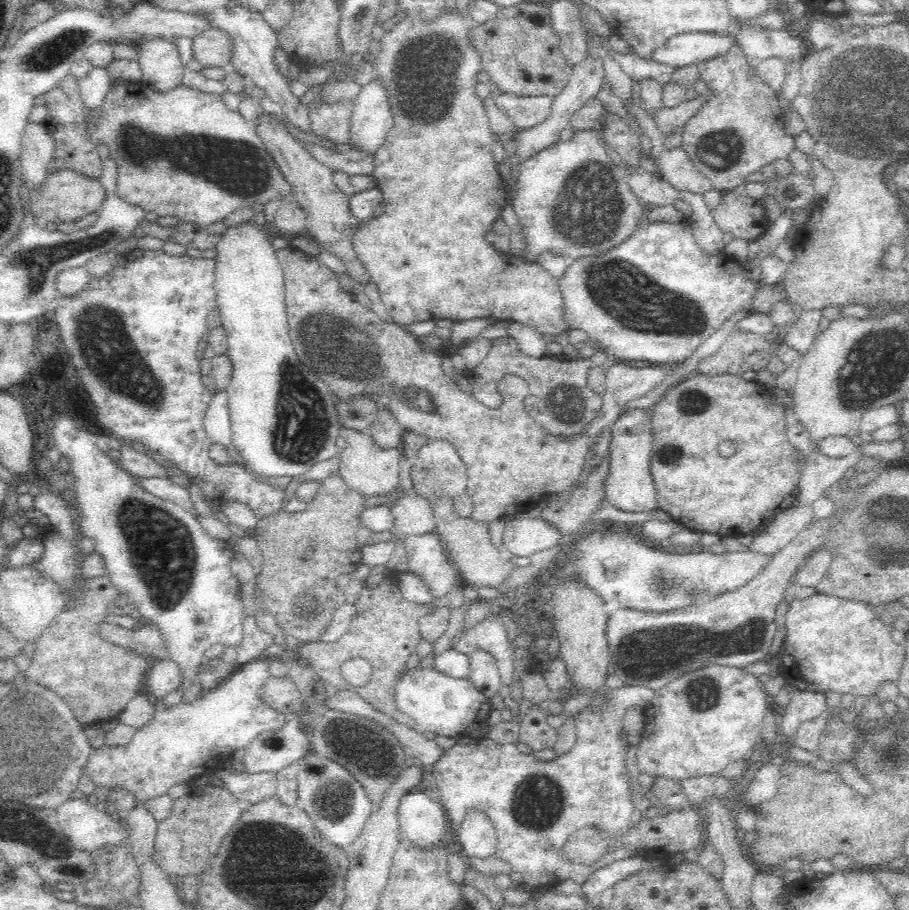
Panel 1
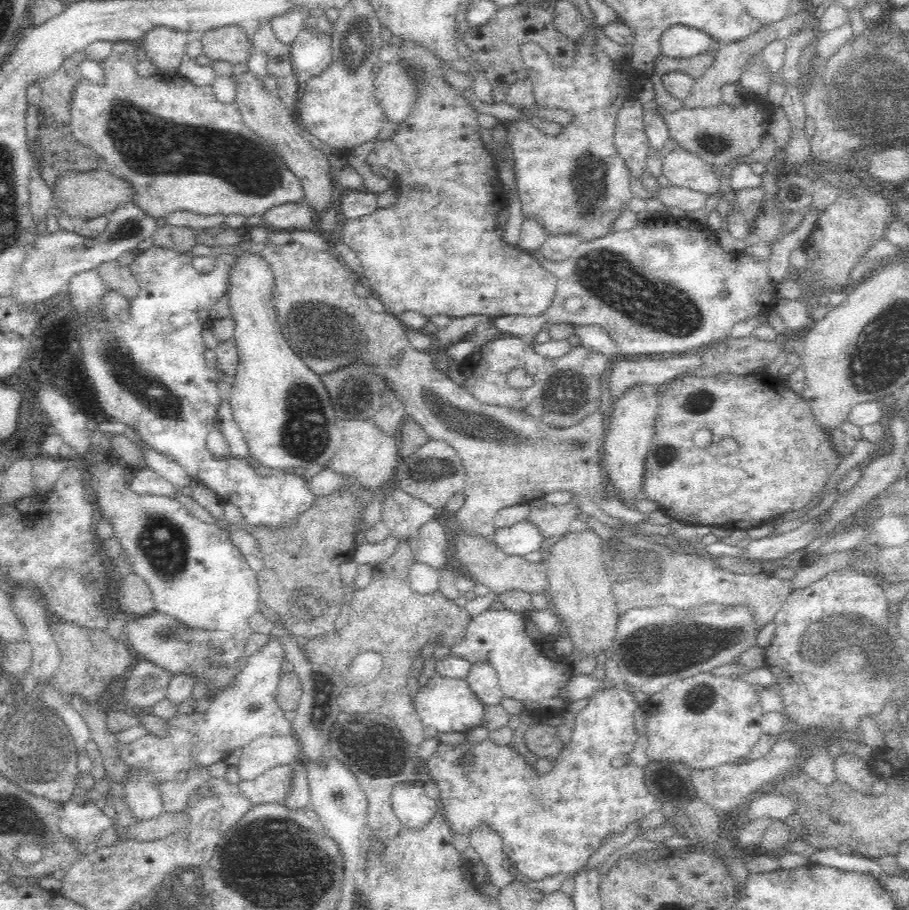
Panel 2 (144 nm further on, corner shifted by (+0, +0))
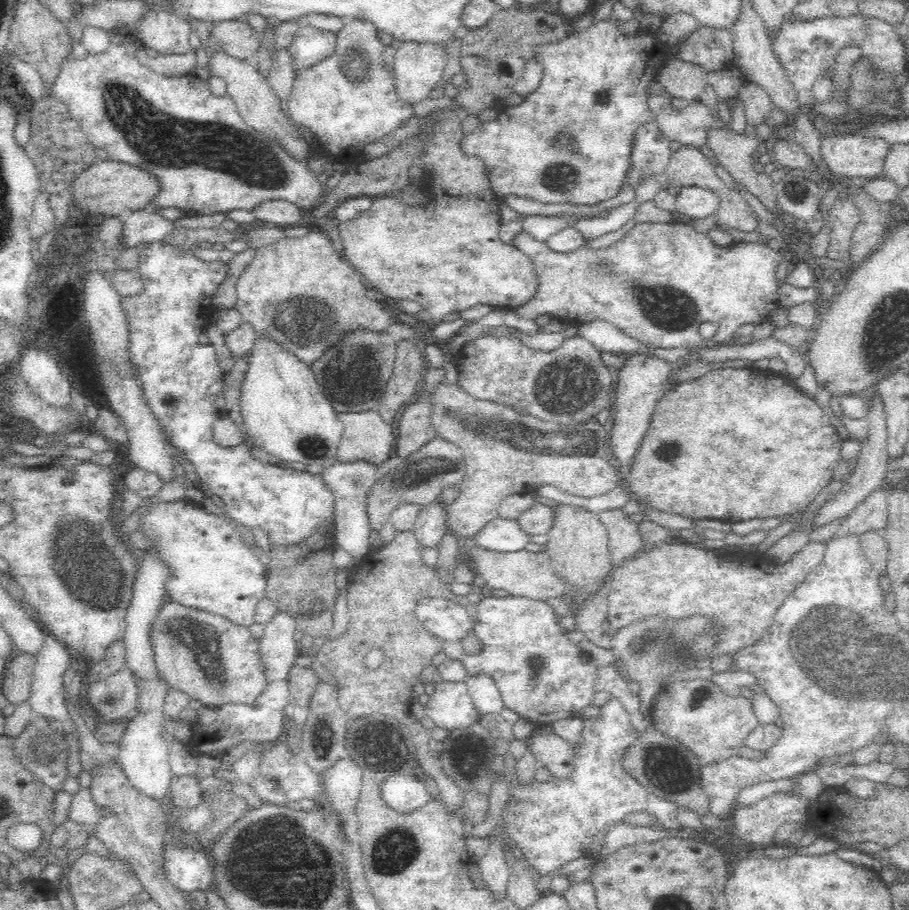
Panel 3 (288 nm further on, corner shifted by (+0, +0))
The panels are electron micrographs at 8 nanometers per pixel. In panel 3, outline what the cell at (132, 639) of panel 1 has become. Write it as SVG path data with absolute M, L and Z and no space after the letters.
M164 602L148 626L148 644L152 646L158 676L168 688L182 690L192 700L200 700L204 708L218 708L224 702L250 706L256 702L266 686L258 660L258 642L248 628L172 602Z

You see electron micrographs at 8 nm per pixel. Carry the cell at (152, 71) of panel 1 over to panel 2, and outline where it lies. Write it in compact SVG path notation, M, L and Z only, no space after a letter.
M156 28L150 30L142 38L142 54L150 60L160 76L178 76L178 68L182 58L186 58L188 48L188 34L174 32L170 28Z

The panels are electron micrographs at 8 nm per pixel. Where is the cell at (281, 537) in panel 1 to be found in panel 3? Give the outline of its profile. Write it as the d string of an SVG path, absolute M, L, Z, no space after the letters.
M326 520L318 524L300 544L272 546L270 564L266 566L266 594L264 598L276 608L280 614L288 614L296 628L304 632L304 636L324 638L332 630L332 612L338 596L336 588L336 570L334 552L336 552L336 524L334 520Z

